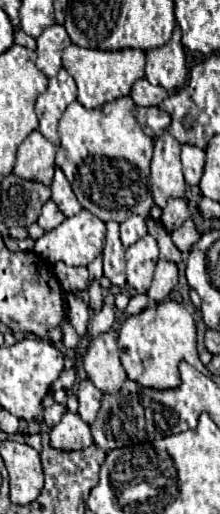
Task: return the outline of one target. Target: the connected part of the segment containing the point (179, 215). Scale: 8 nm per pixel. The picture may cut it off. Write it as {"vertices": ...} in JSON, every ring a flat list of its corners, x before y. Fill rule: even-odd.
{"vertices":[[170,199,168,205,162,209,162,225,172,231,172,229,178,229,186,219,190,217,190,211,188,211,188,205,184,199]]}

